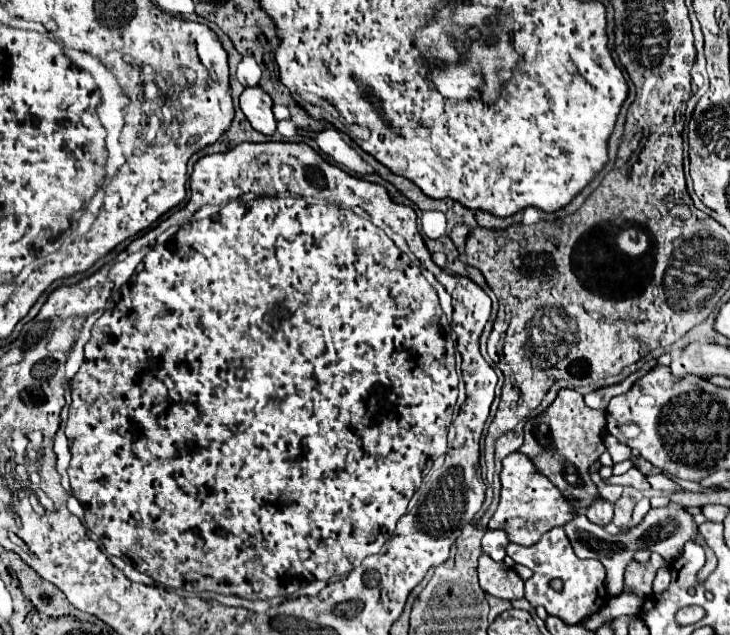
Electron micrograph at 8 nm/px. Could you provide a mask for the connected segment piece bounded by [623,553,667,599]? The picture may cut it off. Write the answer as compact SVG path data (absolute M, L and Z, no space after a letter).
M651 553L651 559L649 563L629 563L629 567L625 569L625 585L623 585L623 591L631 591L635 593L637 597L645 599L649 597L651 593L651 583L653 583L653 577L655 577L655 571L665 567L667 561L657 555L657 553Z

